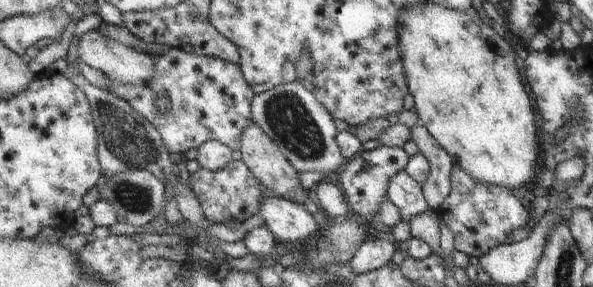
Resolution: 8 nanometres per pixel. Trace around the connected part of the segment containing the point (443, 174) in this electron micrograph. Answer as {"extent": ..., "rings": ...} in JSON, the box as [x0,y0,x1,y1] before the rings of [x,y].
{"extent":[411,121,454,210],"rings":[[[419,121],[411,126],[412,141],[420,153],[427,158],[431,171],[427,182],[422,185],[430,209],[438,210],[447,200],[451,190],[451,172],[454,161],[445,148],[435,140],[431,132]]]}

